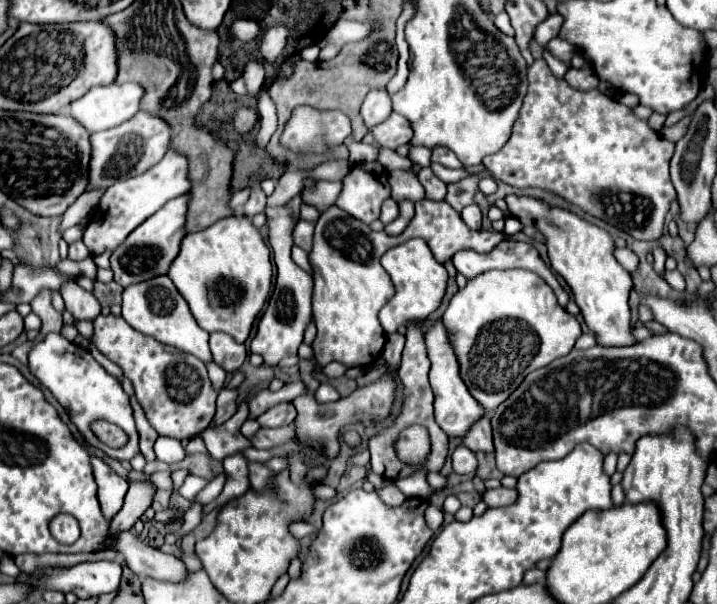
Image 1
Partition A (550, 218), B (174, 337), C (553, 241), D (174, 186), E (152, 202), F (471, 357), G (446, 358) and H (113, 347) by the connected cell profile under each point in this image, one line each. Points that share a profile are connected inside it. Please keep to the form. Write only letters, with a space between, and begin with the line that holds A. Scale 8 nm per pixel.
A C
B
D E
F
G
H

